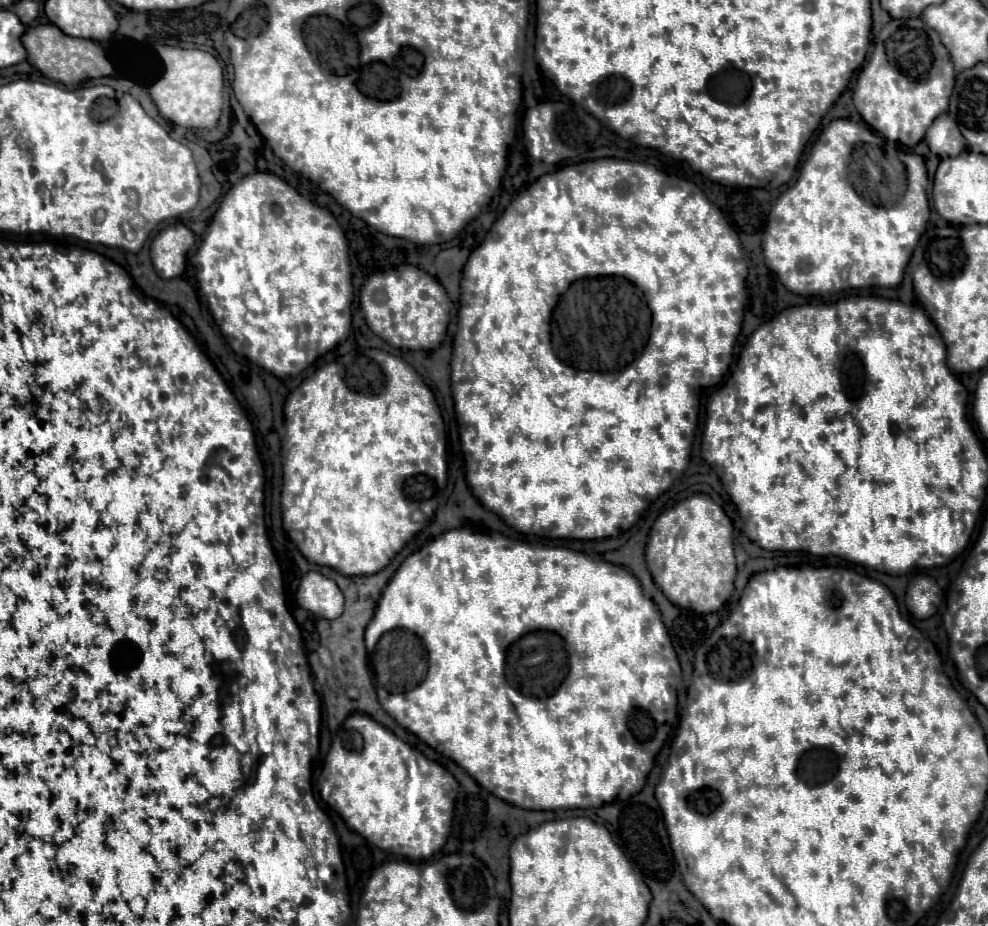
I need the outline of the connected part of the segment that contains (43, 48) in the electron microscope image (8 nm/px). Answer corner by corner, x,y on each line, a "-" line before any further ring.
37,25
27,29
27,33
23,35
23,45
27,49
27,61
31,65
35,65
45,77
63,83
65,87
77,87
87,79
97,79
97,77
109,77
113,75
115,67
113,63
105,57
105,51
99,43
91,41
91,39
71,39
69,35
65,35
63,31
59,31
59,27
55,25

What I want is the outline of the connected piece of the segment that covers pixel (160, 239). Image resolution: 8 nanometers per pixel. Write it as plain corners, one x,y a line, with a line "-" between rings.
183,223
169,225
151,243
151,261
159,277
173,279
185,271
187,251
193,247
195,235

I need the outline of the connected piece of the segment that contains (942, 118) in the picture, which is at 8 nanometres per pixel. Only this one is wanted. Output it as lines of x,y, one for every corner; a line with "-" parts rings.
947,113
939,115
939,119
935,119
935,123
927,129
925,141
931,153
939,157
955,157
965,149
965,139

